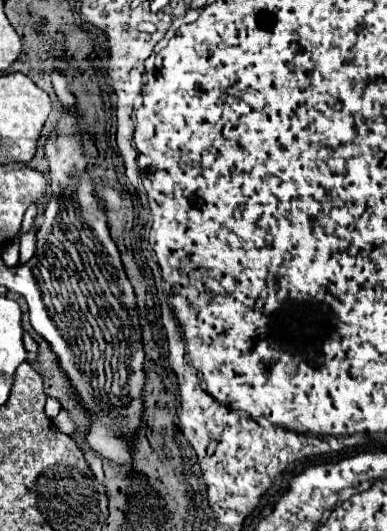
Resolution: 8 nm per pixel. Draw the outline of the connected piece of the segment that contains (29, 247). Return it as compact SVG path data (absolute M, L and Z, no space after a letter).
M35 217L33 222L33 228L27 232L27 235L23 235L21 239L21 261L27 263L29 257L35 253L35 239L37 231L37 218Z

